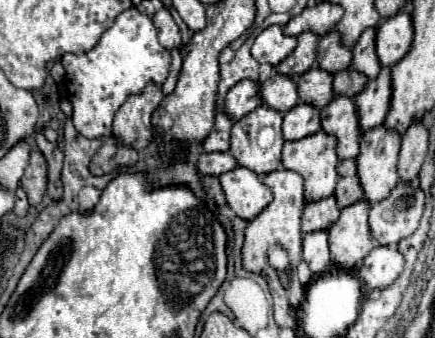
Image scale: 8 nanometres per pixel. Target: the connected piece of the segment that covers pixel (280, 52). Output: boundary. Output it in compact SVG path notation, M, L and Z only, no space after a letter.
M271 25L257 35L251 47L251 53L259 63L279 65L295 49L295 45L297 45L297 39L283 35L281 25Z

